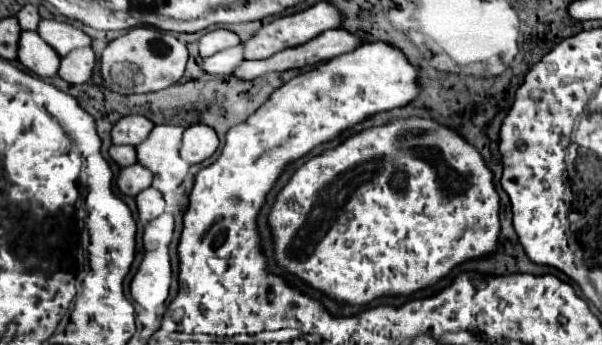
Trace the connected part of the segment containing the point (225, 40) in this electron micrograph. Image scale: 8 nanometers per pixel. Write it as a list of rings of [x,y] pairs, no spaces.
[[[216,29],[216,31],[210,31],[206,33],[200,41],[198,41],[198,53],[202,59],[218,53],[218,51],[224,51],[224,49],[230,49],[234,45],[238,45],[240,39],[236,33],[232,31],[226,31],[226,29]]]

